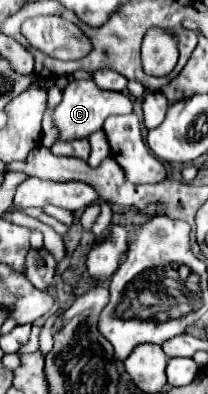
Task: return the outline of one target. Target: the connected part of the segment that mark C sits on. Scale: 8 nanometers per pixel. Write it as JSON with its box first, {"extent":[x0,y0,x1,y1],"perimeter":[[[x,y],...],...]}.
{"extent":[53,79,133,141],"perimeter":[[[91,79],[87,81],[69,81],[69,85],[63,91],[63,101],[57,105],[53,113],[53,121],[61,133],[61,141],[73,141],[89,137],[91,133],[99,131],[107,117],[111,115],[127,115],[133,111],[133,103],[125,93],[119,91],[105,91],[95,87]]]}

